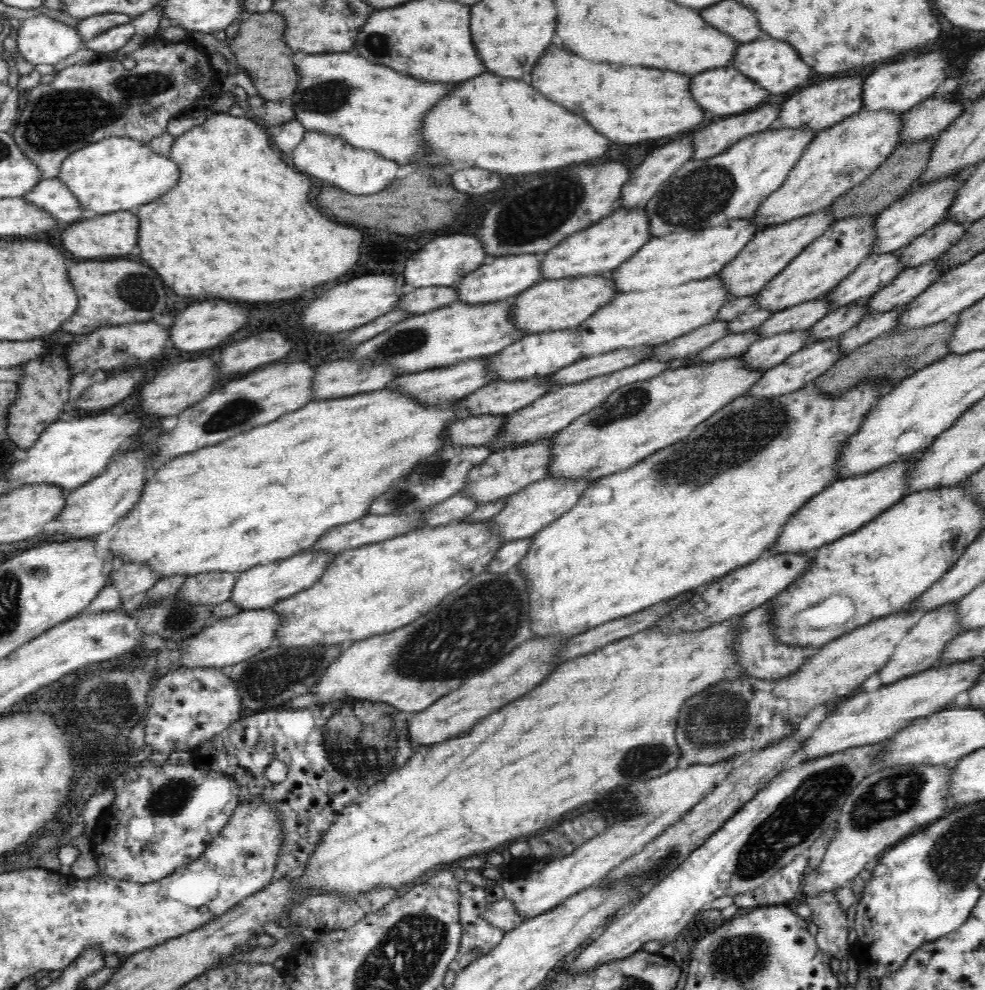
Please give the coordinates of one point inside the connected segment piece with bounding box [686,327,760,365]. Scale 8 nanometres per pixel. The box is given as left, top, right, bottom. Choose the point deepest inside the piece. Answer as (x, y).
(732, 344)

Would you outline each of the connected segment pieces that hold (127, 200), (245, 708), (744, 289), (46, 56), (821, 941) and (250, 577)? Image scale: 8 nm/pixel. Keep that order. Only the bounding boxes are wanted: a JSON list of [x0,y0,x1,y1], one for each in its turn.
[[56,136,180,214],[222,637,346,717],[718,209,833,297],[17,15,84,64],[805,890,852,958],[230,549,336,610]]

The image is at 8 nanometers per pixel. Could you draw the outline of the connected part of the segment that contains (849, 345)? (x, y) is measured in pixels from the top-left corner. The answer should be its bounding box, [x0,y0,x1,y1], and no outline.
[839,305,906,356]

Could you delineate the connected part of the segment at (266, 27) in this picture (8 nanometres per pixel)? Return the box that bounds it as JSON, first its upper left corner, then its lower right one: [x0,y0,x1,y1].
[226,10,299,101]

